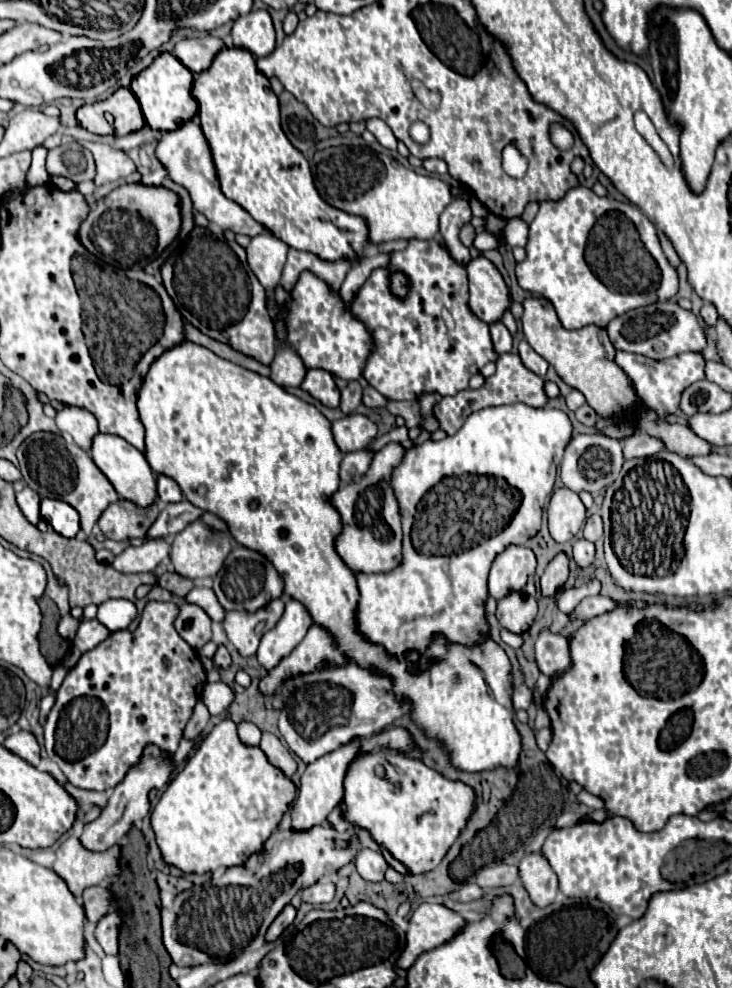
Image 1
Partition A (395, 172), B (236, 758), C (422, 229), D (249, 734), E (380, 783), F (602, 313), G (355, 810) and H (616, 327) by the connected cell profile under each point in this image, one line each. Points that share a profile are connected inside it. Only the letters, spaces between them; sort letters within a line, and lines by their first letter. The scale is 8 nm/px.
A C
B
D
E G
F
H

